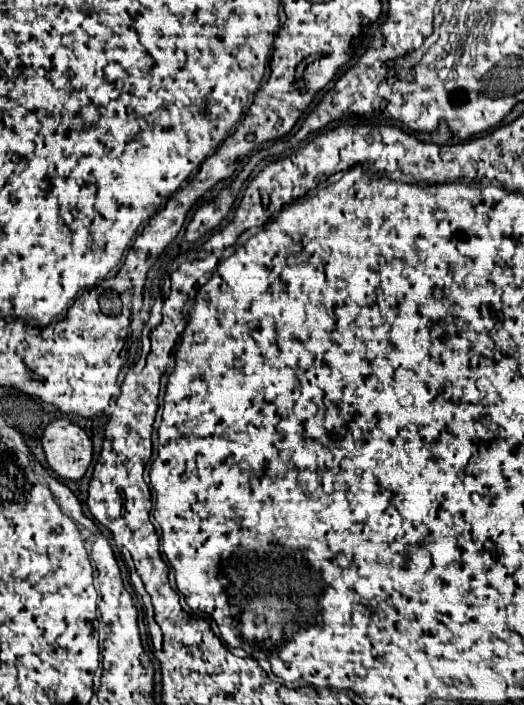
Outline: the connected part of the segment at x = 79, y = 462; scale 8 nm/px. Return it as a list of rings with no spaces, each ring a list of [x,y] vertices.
[[[68,418],[50,422],[42,436],[48,466],[62,478],[78,482],[84,478],[92,462],[92,440]]]

